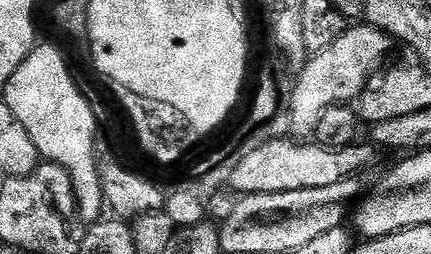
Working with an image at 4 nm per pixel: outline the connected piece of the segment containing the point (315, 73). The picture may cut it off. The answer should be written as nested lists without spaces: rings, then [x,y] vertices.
[[[352,25],[349,27],[352,27],[349,31],[348,28],[341,30],[340,35],[329,47],[319,48],[315,52],[317,55],[301,69],[300,76],[297,77],[296,84],[292,87],[292,96],[288,99],[288,119],[292,122],[293,132],[291,131],[291,134],[297,140],[304,141],[315,136],[316,127],[327,107],[339,107],[359,100],[366,81],[377,70],[378,64],[376,62],[379,61],[380,55],[384,55],[388,51],[389,36],[385,35],[383,31],[379,31],[377,27],[371,25]]]

